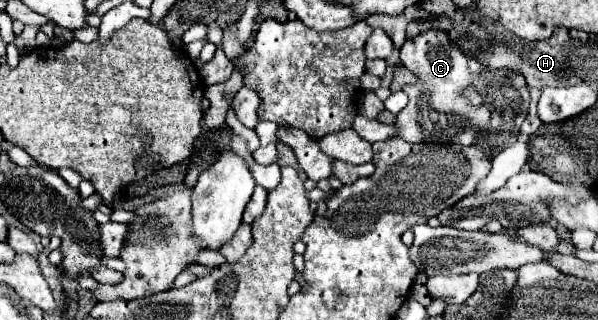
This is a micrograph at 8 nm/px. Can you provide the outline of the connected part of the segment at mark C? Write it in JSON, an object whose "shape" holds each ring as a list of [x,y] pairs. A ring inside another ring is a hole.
{"shape":[[[431,28],[413,40],[405,40],[401,46],[401,64],[413,74],[419,74],[419,82],[403,86],[403,92],[409,96],[409,104],[395,120],[399,138],[413,144],[433,142],[469,146],[475,142],[479,132],[489,128],[489,110],[485,106],[473,106],[461,96],[461,92],[471,84],[471,72],[467,68],[465,54],[451,46],[445,30]],[[471,120],[473,128],[469,126]]]}

